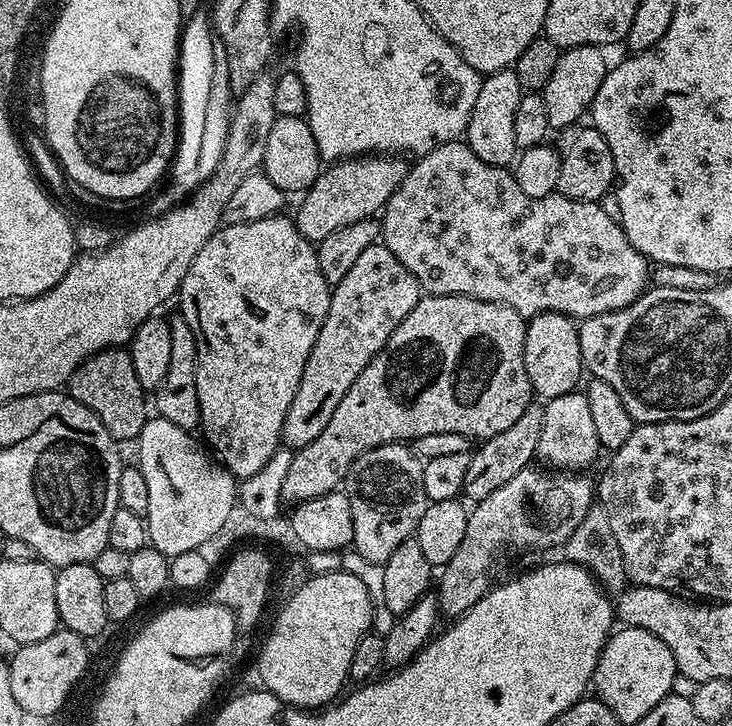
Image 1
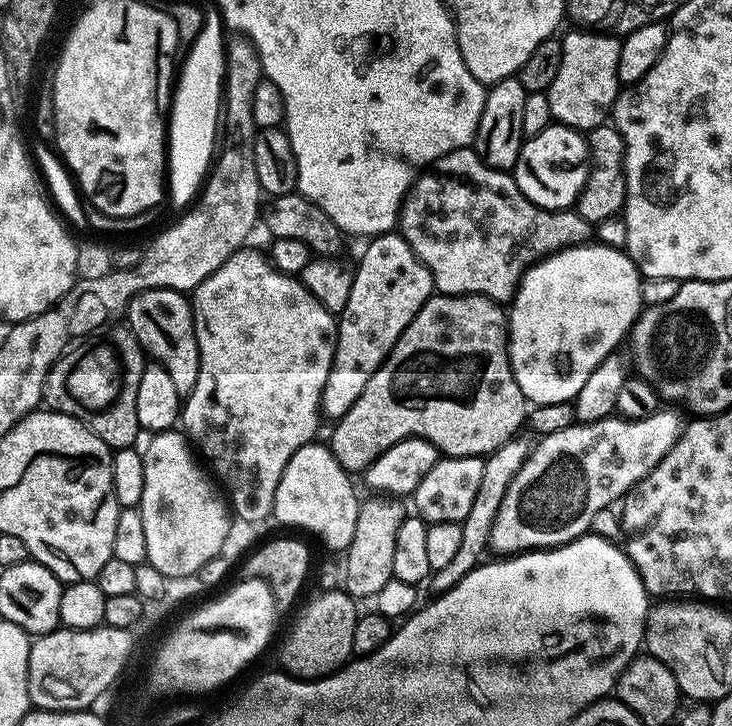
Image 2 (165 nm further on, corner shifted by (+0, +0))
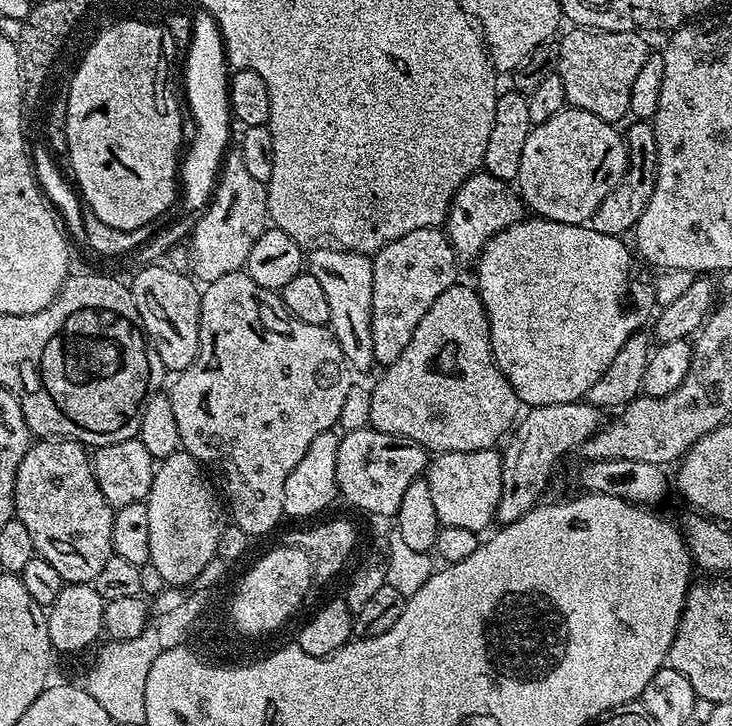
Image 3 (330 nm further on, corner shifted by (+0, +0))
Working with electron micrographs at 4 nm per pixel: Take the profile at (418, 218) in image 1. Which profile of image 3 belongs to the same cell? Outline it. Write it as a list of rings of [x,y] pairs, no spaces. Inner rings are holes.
[[[481,170],[466,178],[462,186],[458,186],[452,205],[448,207],[448,219],[444,221],[442,228],[457,257],[461,261],[476,262],[488,241],[525,219],[525,216],[526,205],[517,189],[511,183],[494,178],[490,173]]]

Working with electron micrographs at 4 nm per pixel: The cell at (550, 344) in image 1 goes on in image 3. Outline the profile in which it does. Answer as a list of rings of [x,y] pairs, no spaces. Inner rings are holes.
[[[525,218],[498,233],[481,252],[475,265],[474,287],[488,315],[496,365],[518,394],[521,405],[537,408],[558,402],[583,401],[590,386],[594,386],[606,366],[614,362],[614,354],[645,327],[644,323],[653,319],[657,307],[653,281],[650,276],[648,280],[640,269],[641,261],[624,242],[618,236],[598,234],[598,230],[588,224]]]

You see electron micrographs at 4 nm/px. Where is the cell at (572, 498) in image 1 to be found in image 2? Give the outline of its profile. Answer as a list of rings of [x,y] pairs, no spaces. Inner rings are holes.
[[[664,406],[654,414],[637,420],[627,420],[622,415],[613,414],[589,424],[574,422],[562,430],[554,430],[554,434],[541,435],[529,451],[526,462],[522,462],[518,474],[514,474],[510,486],[506,486],[506,494],[502,498],[502,506],[498,506],[494,526],[490,526],[489,549],[506,557],[527,550],[568,544],[585,535],[592,527],[595,514],[603,508],[612,508],[616,499],[619,501],[627,497],[640,480],[654,466],[658,466],[670,446],[678,442],[684,432],[686,420],[675,410],[677,411],[675,407]]]

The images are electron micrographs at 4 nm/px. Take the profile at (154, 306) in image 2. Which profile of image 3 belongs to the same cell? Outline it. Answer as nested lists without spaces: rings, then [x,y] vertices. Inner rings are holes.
[[[148,262],[133,280],[130,280],[134,306],[138,306],[140,325],[152,349],[162,358],[162,366],[169,373],[179,374],[194,362],[198,354],[200,329],[201,289],[187,271],[167,268],[162,262]]]

